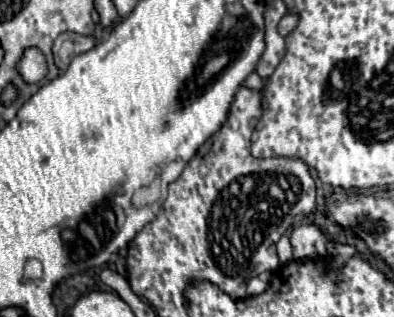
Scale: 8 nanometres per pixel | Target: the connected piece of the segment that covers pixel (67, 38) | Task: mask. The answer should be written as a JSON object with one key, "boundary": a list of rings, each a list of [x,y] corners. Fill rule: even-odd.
{"boundary":[[[62,33],[52,47],[54,53],[54,61],[56,67],[60,71],[66,71],[66,67],[70,65],[72,57],[76,57],[78,53],[86,53],[96,45],[96,41],[92,37],[86,35],[78,35],[78,33]]]}

